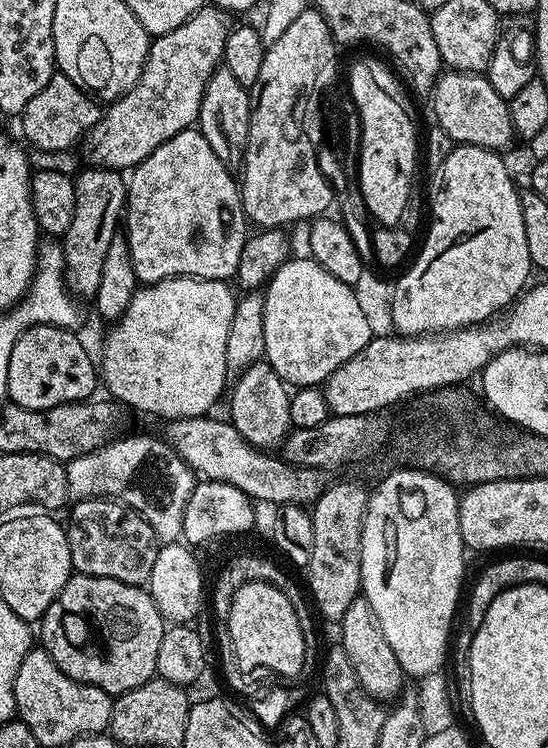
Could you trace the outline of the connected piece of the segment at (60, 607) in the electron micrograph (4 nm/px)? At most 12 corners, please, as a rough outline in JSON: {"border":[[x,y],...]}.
{"border":[[74,574],[44,651],[107,696],[156,676],[166,621],[143,587]]}

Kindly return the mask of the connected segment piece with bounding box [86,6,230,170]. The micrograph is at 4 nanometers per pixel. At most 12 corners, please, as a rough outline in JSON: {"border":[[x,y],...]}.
{"border":[[205,6],[155,37],[86,144],[131,170],[200,119],[229,21]]}

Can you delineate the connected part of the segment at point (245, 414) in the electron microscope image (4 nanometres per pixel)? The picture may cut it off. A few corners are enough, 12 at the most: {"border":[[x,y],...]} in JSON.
{"border":[[267,362],[235,381],[230,423],[247,444],[288,439],[290,392]]}

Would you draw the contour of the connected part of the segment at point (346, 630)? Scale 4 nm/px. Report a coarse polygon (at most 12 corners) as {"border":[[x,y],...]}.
{"border":[[350,602],[339,647],[364,689],[381,702],[401,695],[406,673],[374,606]]}

